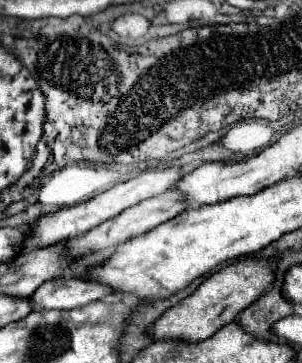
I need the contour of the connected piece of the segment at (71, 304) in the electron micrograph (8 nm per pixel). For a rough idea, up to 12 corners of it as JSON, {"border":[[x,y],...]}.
{"border":[[47,280],[31,296],[33,310],[73,310],[111,294],[103,284]]}

